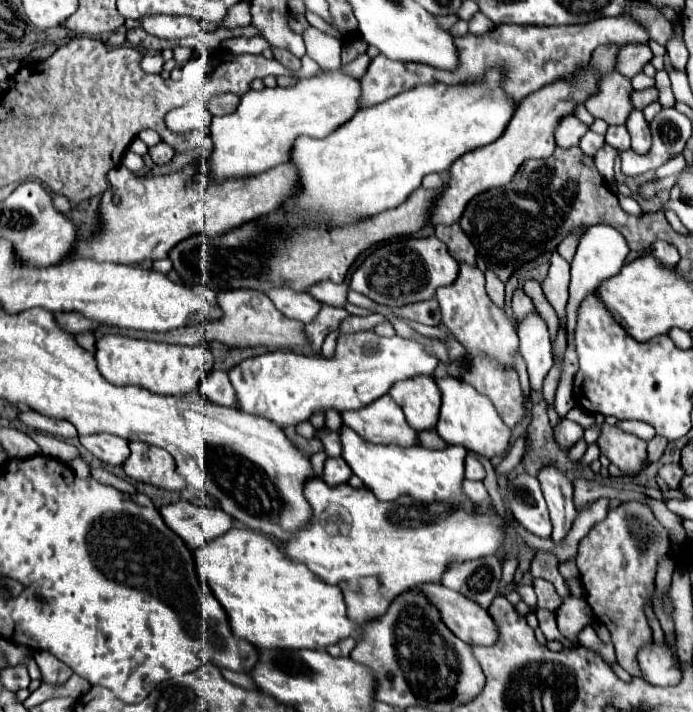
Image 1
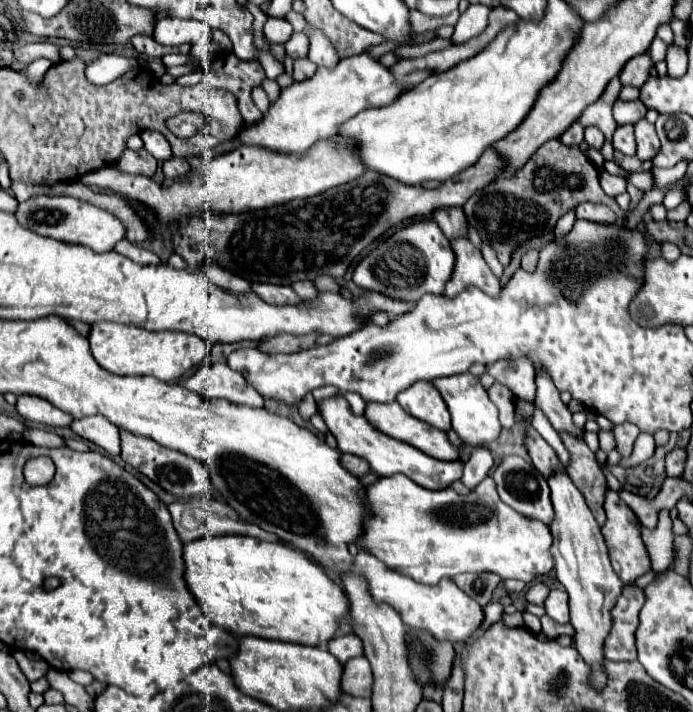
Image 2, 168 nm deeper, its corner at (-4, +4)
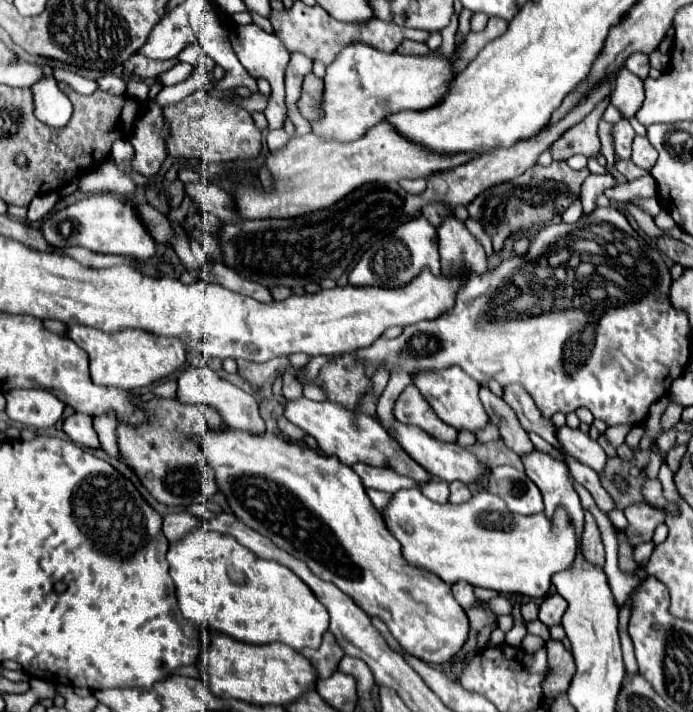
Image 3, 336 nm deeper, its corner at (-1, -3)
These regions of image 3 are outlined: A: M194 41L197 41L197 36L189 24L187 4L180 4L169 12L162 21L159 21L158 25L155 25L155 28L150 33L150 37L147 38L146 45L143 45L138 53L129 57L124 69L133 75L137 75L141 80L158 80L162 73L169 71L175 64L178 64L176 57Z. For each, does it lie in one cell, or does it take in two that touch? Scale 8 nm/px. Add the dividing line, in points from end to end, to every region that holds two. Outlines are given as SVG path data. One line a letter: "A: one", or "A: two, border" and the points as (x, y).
A: two, border (138, 52), (155, 60), (175, 58)

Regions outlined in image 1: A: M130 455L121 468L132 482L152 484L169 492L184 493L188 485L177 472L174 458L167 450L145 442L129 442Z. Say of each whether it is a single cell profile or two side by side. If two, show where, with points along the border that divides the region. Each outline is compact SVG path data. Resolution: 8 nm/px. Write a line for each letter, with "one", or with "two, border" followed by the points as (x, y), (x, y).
A: one

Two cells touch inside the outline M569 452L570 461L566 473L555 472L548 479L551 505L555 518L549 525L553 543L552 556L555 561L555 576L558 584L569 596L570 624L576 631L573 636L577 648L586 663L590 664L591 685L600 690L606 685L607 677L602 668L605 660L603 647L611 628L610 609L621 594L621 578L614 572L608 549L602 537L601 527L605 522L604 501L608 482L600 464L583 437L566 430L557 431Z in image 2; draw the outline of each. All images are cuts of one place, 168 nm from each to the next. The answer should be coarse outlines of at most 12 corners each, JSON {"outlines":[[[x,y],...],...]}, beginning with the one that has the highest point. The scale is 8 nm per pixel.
{"outlines":[[[557,433],[570,456],[566,473],[594,519],[605,522],[606,476],[583,437]],[[567,473],[548,479],[555,576],[591,685],[621,594],[601,526]]]}

